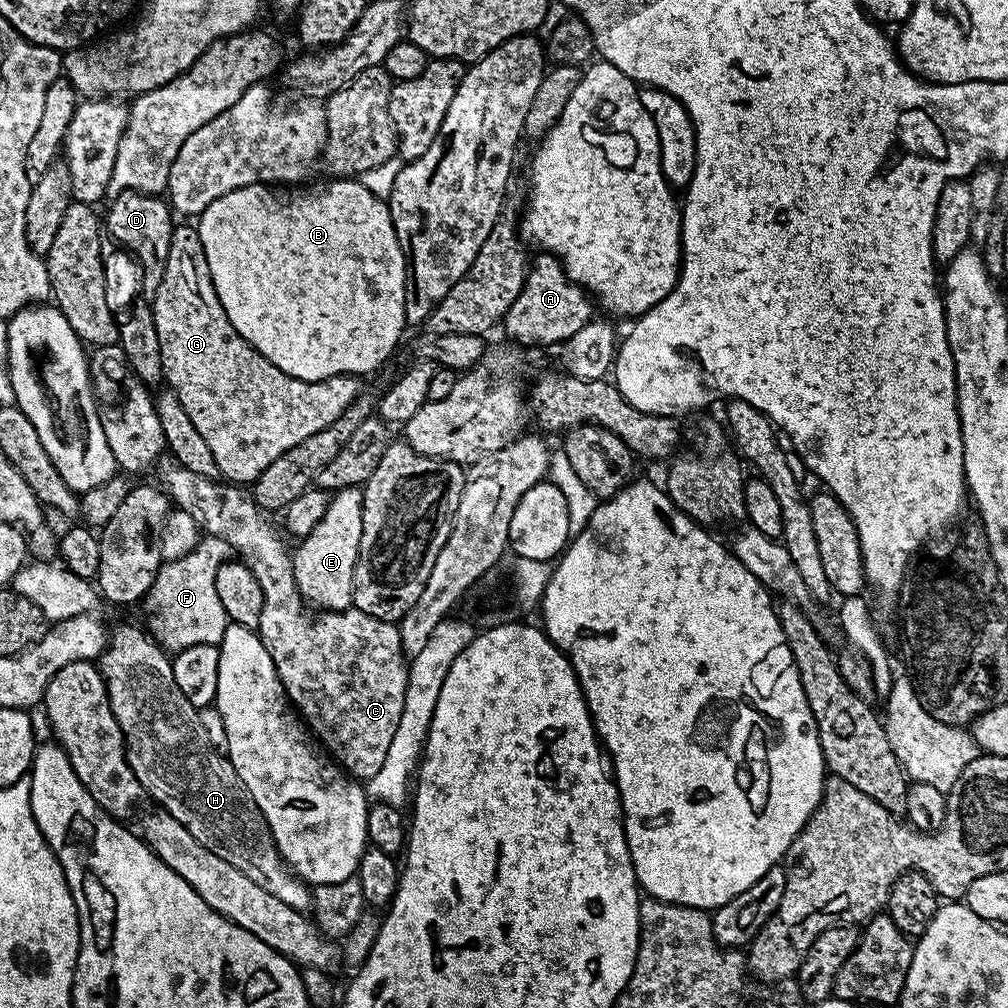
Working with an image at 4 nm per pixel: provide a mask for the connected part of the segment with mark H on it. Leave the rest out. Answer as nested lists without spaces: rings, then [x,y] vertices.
[[[124,624],[113,640],[111,637],[110,647],[99,657],[98,667],[108,688],[114,718],[118,718],[118,726],[124,735],[128,765],[134,770],[145,793],[149,797],[152,795],[163,811],[178,818],[178,822],[182,822],[182,826],[186,826],[186,830],[190,830],[190,834],[194,834],[194,838],[198,838],[198,842],[202,842],[206,850],[214,850],[218,858],[226,858],[230,866],[238,866],[238,870],[242,870],[246,878],[258,882],[262,890],[270,890],[274,898],[282,898],[282,902],[286,902],[291,908],[307,909],[312,902],[309,885],[284,863],[262,810],[256,807],[254,798],[227,755],[211,745],[210,737],[202,726],[199,711],[193,704],[186,702],[186,694],[182,694],[182,690],[178,690],[178,682],[174,682],[169,653],[147,631],[139,632],[138,629]]]

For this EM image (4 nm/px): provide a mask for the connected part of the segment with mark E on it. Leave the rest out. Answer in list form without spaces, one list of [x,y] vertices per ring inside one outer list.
[[[359,487],[340,489],[329,499],[326,514],[322,514],[318,526],[303,536],[291,553],[296,588],[309,605],[317,604],[317,609],[337,612],[353,607],[354,570],[362,542],[363,509],[364,494]]]

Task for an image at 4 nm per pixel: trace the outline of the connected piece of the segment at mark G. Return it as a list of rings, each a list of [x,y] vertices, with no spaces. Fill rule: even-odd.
[[[197,247],[194,254],[198,265],[191,264],[188,260],[176,260],[176,256],[172,254],[166,258],[166,266],[162,274],[162,286],[158,286],[155,296],[151,297],[150,300],[154,325],[157,327],[158,341],[161,346],[162,370],[164,371],[163,383],[176,395],[178,402],[182,402],[182,407],[186,410],[190,422],[194,422],[198,434],[202,434],[203,440],[210,445],[210,451],[214,453],[214,462],[218,462],[221,477],[237,486],[248,486],[258,479],[259,475],[276,458],[285,454],[286,450],[292,446],[297,446],[298,442],[305,441],[312,434],[318,433],[318,430],[325,430],[326,426],[330,426],[354,402],[354,398],[360,395],[362,385],[360,385],[361,381],[354,376],[331,376],[325,380],[299,380],[282,370],[278,370],[278,366],[274,366],[274,362],[267,360],[259,350],[250,346],[250,342],[246,342],[246,338],[242,338],[242,334],[238,334],[238,330],[234,330],[234,326],[230,322],[230,318],[226,318],[226,310],[222,310],[222,302],[214,290],[214,282],[210,278],[210,266],[206,264],[206,250]]]

